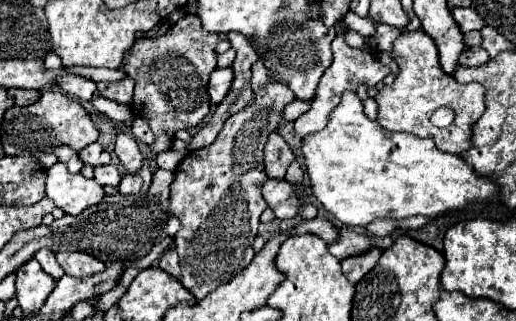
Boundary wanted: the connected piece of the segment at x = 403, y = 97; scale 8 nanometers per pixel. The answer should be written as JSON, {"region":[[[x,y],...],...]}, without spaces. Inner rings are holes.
{"region":[[[403,31],[395,41],[391,49],[393,59],[399,65],[399,77],[393,85],[383,85],[379,93],[375,95],[375,101],[379,105],[377,123],[387,131],[403,131],[413,133],[417,137],[431,137],[435,145],[445,153],[461,155],[469,149],[471,139],[471,127],[473,123],[483,115],[485,111],[485,91],[479,83],[461,85],[451,75],[443,73],[439,65],[439,55],[435,43],[419,31]],[[439,107],[451,107],[455,111],[455,119],[449,127],[439,129],[431,125],[431,113]]]}

